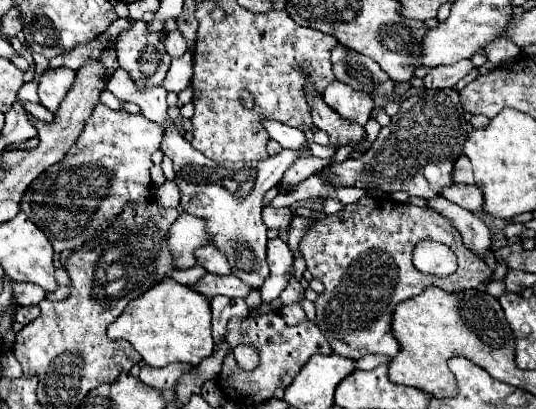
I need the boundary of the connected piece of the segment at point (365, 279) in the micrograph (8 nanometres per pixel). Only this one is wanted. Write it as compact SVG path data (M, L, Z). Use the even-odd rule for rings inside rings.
M363 197L353 205L345 205L335 215L327 215L323 219L317 219L307 233L303 235L301 243L301 253L305 255L307 269L315 279L319 279L325 285L325 291L319 295L315 301L317 307L317 327L329 341L331 349L337 355L351 357L351 359L361 359L369 353L381 353L395 357L399 353L399 343L391 335L391 315L397 303L411 299L419 295L427 285L437 285L445 291L461 291L461 289L475 289L479 283L483 283L487 277L493 275L493 271L469 249L463 247L461 243L461 233L453 229L451 221L443 217L441 213L429 209L429 207L417 207L417 205L407 205L407 203L397 203L397 201L387 201L387 199L373 199L373 197ZM419 241L439 241L447 245L457 259L459 259L459 269L453 275L447 277L435 277L427 275L415 269L411 257L413 249Z

